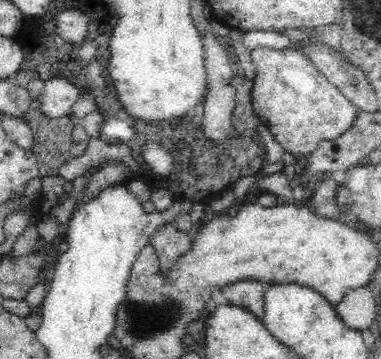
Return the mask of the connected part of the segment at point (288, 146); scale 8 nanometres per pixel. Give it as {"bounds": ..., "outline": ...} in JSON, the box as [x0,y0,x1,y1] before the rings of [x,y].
{"bounds":[250,46,358,157],"outline":[[[292,46],[282,51],[258,47],[250,53],[255,68],[255,76],[252,79],[252,108],[286,152],[304,157],[307,153],[314,151],[322,139],[332,141],[354,125],[358,109],[320,71],[317,71],[316,67],[296,47]]]}

